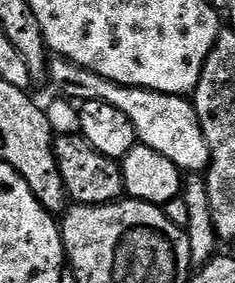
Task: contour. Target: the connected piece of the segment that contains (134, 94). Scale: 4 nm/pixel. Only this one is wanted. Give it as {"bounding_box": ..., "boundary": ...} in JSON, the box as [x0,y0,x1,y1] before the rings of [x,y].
{"bounding_box":[48,59,209,175],"boundary":[[[64,59],[50,60],[48,80],[53,81],[54,87],[62,89],[65,92],[62,94],[74,102],[106,101],[111,103],[111,107],[119,107],[119,111],[123,111],[123,115],[131,119],[138,142],[151,147],[151,151],[159,151],[159,155],[167,155],[167,159],[171,159],[171,163],[175,163],[186,174],[201,175],[208,170],[209,144],[201,130],[192,100],[156,93],[150,89],[120,85],[91,71],[80,69],[73,62]]]}

